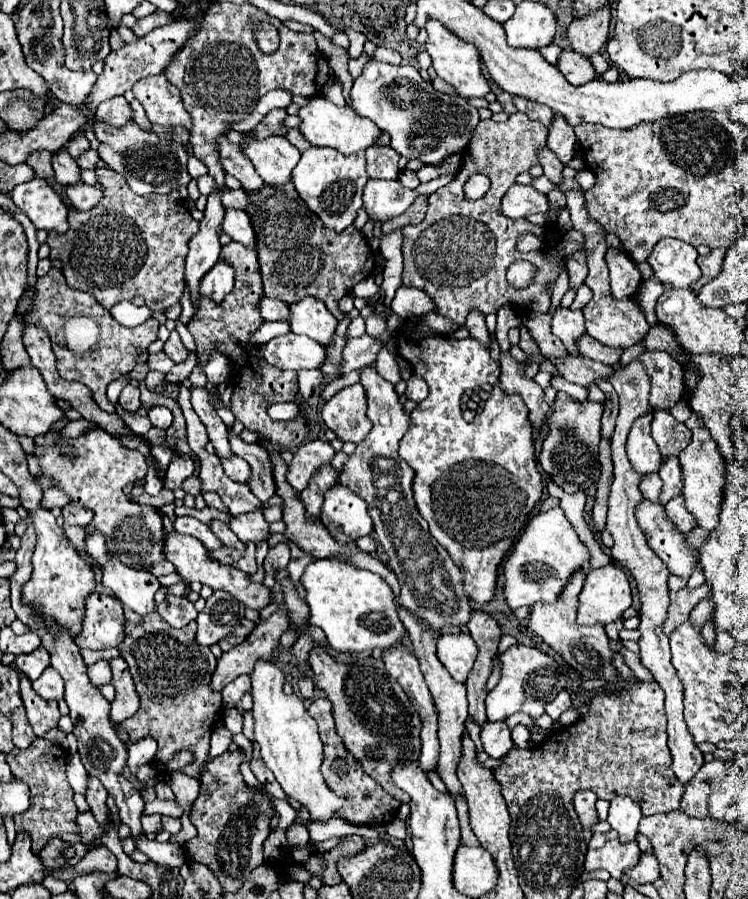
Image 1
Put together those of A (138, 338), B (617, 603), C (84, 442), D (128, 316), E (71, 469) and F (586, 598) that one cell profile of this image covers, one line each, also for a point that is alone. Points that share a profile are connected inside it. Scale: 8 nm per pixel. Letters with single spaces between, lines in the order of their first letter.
A
B F
C E
D

